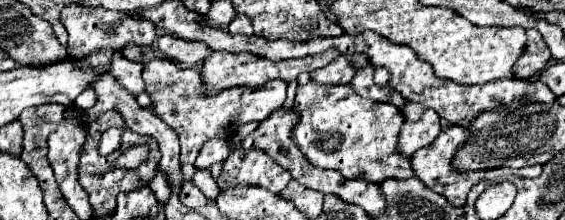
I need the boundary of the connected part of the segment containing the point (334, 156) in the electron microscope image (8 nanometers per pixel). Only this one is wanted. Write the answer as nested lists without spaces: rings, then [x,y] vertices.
[[[309,81],[307,85],[297,87],[295,111],[299,113],[299,123],[291,129],[291,139],[297,143],[301,153],[317,167],[335,169],[347,179],[365,179],[371,183],[381,183],[387,177],[399,181],[413,177],[411,159],[397,153],[397,139],[405,117],[395,105],[361,99],[349,85],[323,85]]]

